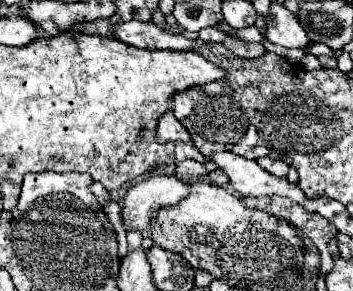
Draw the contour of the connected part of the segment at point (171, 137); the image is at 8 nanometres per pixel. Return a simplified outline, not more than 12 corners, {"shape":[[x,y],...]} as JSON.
{"shape":[[171,111],[159,117],[159,143],[189,141],[187,129]]}

